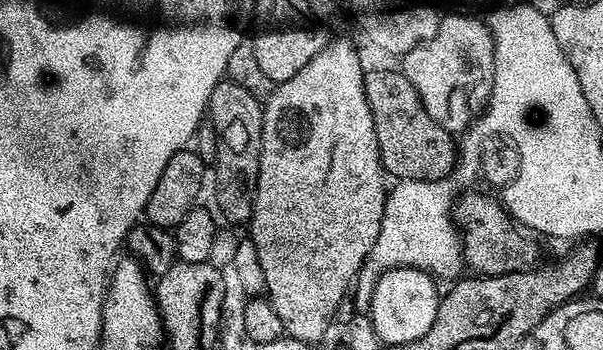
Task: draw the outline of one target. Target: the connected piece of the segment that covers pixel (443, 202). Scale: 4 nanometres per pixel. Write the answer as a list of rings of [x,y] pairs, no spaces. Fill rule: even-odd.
[[[400,179],[388,190],[381,233],[377,233],[377,241],[353,284],[356,308],[370,306],[375,283],[395,267],[416,267],[439,281],[455,281],[464,274],[463,240],[453,218],[453,200],[457,195],[453,180]]]

